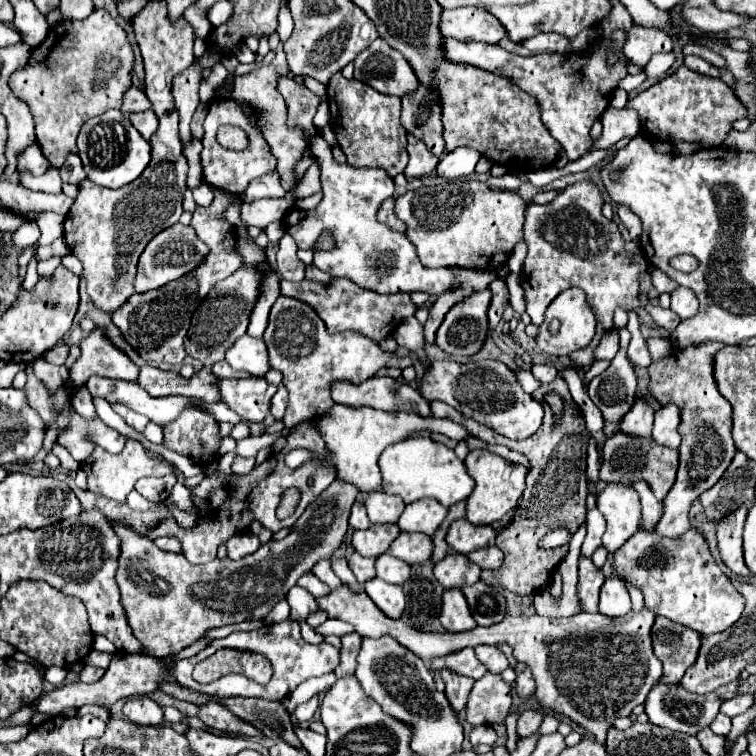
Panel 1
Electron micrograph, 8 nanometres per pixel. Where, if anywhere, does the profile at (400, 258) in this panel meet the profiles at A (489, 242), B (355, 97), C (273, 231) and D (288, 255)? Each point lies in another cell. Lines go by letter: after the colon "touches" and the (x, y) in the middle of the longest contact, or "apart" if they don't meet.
A: touches (420, 260)
B: touches (371, 167)
C: touches (284, 225)
D: touches (293, 238)

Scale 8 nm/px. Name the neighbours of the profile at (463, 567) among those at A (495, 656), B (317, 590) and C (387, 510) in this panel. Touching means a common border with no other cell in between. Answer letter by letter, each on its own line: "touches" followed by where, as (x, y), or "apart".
A: apart
B: apart
C: apart

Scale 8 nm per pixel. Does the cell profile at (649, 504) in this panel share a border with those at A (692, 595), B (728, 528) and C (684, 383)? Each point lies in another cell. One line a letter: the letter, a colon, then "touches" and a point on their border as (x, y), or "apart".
A: touches (647, 529)
B: apart
C: touches (661, 515)

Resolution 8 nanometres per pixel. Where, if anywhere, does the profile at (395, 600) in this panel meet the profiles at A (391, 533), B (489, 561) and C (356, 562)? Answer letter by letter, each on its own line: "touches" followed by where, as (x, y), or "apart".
A: apart
B: apart
C: touches (368, 580)

